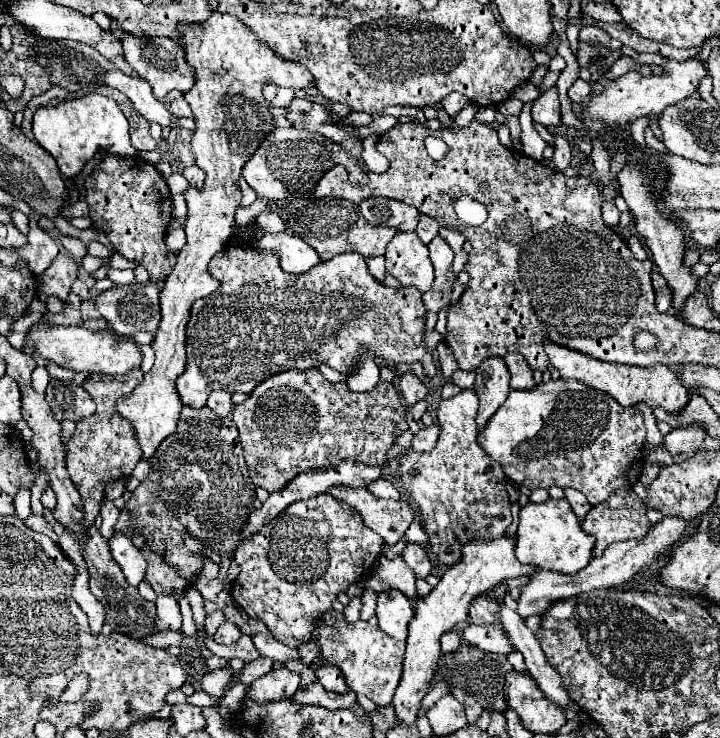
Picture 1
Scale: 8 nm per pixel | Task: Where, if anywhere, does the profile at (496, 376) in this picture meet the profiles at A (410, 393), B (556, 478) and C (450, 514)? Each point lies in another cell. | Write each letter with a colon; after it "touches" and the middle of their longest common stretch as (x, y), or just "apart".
A: apart
B: touches (496, 410)
C: touches (477, 409)

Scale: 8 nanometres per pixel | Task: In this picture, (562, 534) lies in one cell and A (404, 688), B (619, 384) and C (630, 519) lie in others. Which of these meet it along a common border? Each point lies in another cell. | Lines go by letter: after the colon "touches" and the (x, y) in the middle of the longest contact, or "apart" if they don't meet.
A: touches (518, 559)
B: apart
C: touches (590, 535)

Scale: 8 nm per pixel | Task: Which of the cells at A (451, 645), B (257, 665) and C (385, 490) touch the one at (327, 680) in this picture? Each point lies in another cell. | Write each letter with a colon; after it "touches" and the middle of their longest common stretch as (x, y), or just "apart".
A: apart
B: apart
C: apart

